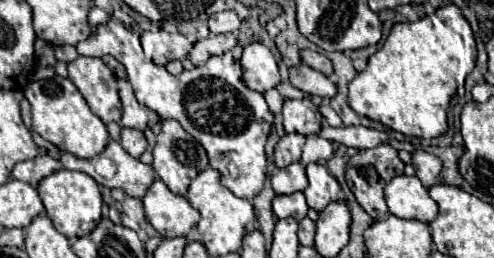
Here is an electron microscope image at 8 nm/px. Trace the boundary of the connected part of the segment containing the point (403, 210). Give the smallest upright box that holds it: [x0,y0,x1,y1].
[386,175,438,223]

